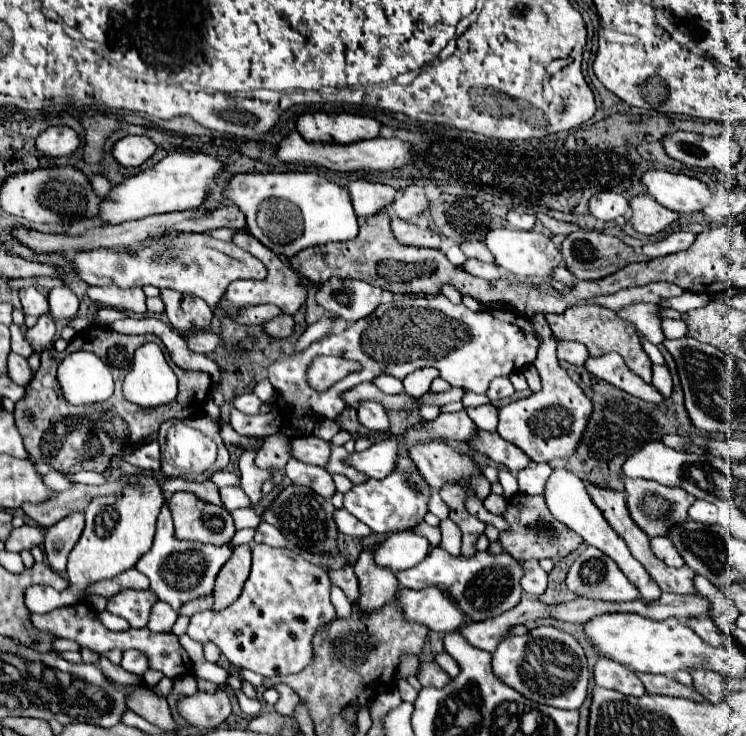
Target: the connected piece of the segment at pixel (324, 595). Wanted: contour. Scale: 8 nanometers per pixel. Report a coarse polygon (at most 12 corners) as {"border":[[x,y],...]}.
{"border":[[253,545],[235,603],[187,635],[265,677],[313,663],[335,619],[327,573]]}

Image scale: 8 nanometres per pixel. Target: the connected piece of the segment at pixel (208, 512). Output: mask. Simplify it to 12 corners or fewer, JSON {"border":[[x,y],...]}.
{"border":[[195,495],[165,499],[175,537],[225,545],[231,513]]}

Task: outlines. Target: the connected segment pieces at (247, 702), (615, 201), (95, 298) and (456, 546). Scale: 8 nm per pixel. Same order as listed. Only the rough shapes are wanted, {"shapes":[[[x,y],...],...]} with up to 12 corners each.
{"shapes":[[[234,690],[241,710],[254,718],[260,713],[260,702]],[[613,191],[589,199],[591,215],[603,221],[625,215],[627,199]],[[90,286],[89,299],[145,313],[145,295],[141,287]],[[451,519],[441,521],[441,547],[451,555],[461,551],[461,531]]]}

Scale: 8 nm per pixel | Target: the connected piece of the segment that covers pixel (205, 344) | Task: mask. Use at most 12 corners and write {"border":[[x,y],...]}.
{"border":[[211,331],[187,335],[189,347],[197,353],[213,353],[223,343]]}

